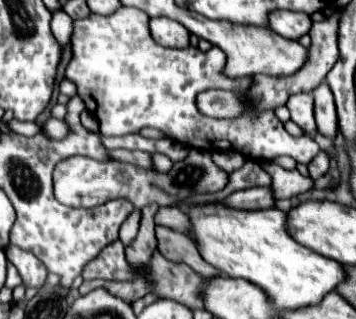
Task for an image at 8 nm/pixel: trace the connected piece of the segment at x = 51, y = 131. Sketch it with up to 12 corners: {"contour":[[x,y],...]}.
{"contour":[[48,119],[42,129],[52,139],[70,133],[64,119]]}

